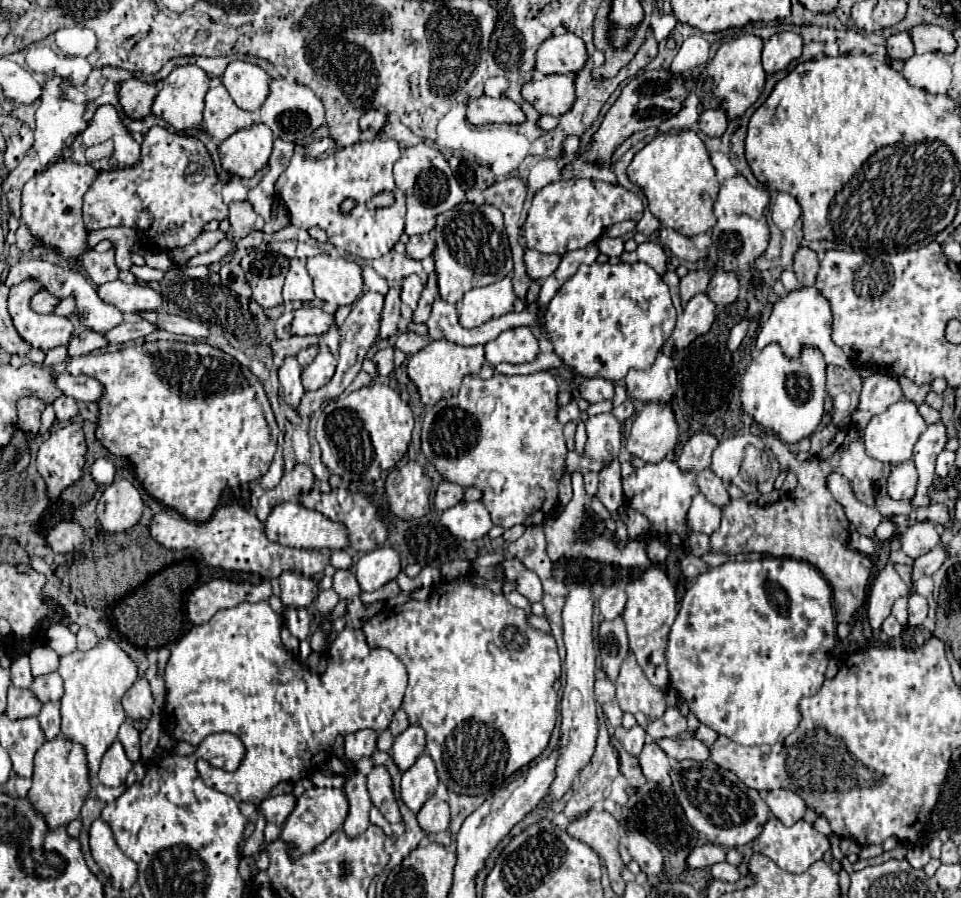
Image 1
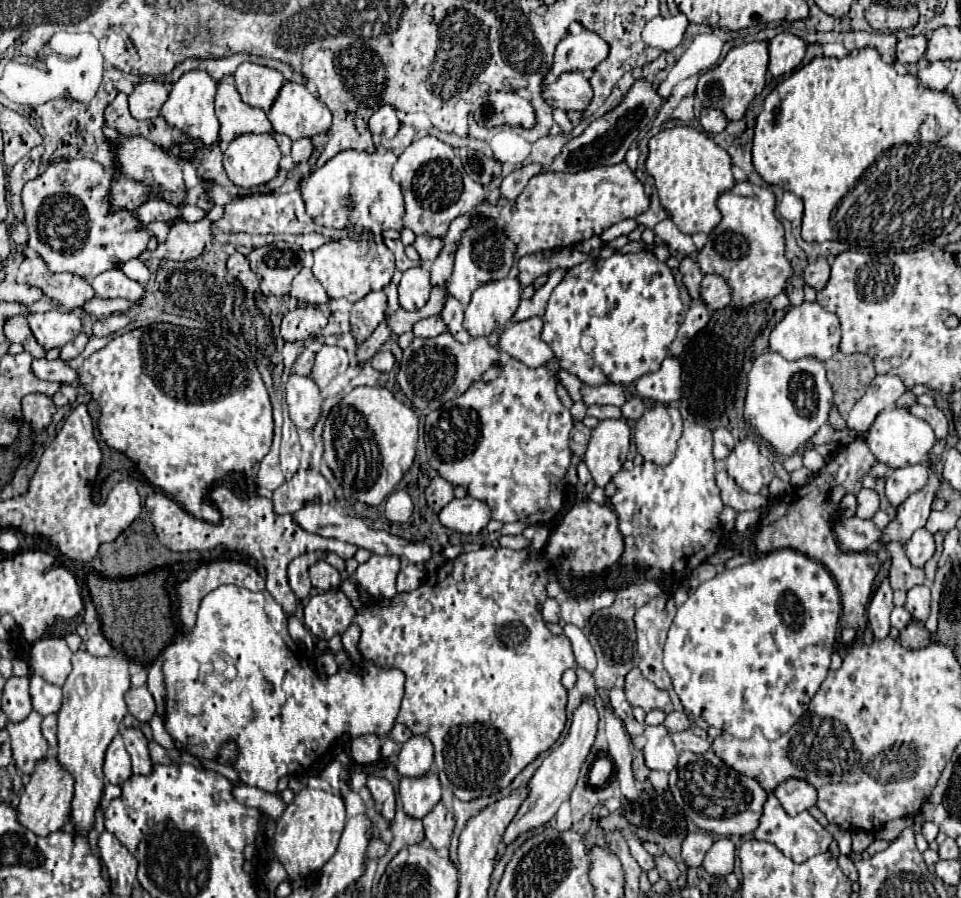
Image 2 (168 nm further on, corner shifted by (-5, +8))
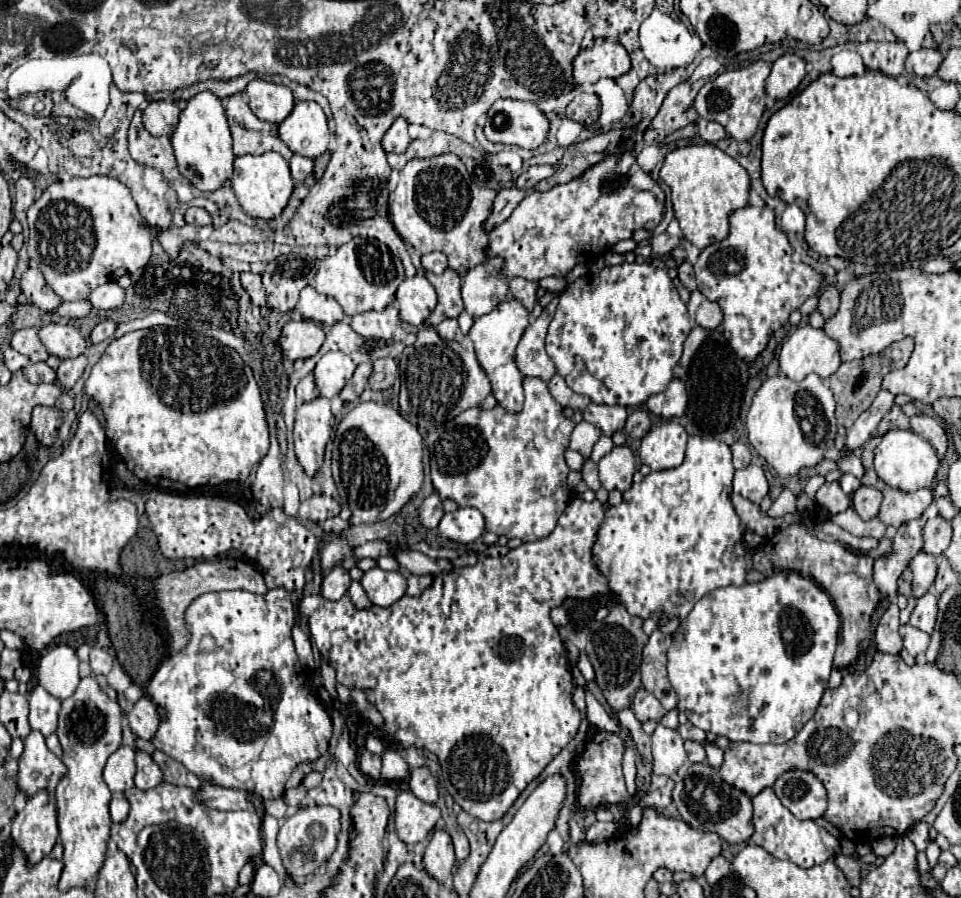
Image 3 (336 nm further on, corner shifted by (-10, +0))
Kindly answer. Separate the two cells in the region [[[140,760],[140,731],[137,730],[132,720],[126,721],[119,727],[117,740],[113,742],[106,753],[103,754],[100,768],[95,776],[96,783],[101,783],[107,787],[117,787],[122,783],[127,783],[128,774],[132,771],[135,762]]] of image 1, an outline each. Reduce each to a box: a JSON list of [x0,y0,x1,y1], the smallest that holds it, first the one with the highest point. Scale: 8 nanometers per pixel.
[[117,718,140,762],[95,741,135,787]]

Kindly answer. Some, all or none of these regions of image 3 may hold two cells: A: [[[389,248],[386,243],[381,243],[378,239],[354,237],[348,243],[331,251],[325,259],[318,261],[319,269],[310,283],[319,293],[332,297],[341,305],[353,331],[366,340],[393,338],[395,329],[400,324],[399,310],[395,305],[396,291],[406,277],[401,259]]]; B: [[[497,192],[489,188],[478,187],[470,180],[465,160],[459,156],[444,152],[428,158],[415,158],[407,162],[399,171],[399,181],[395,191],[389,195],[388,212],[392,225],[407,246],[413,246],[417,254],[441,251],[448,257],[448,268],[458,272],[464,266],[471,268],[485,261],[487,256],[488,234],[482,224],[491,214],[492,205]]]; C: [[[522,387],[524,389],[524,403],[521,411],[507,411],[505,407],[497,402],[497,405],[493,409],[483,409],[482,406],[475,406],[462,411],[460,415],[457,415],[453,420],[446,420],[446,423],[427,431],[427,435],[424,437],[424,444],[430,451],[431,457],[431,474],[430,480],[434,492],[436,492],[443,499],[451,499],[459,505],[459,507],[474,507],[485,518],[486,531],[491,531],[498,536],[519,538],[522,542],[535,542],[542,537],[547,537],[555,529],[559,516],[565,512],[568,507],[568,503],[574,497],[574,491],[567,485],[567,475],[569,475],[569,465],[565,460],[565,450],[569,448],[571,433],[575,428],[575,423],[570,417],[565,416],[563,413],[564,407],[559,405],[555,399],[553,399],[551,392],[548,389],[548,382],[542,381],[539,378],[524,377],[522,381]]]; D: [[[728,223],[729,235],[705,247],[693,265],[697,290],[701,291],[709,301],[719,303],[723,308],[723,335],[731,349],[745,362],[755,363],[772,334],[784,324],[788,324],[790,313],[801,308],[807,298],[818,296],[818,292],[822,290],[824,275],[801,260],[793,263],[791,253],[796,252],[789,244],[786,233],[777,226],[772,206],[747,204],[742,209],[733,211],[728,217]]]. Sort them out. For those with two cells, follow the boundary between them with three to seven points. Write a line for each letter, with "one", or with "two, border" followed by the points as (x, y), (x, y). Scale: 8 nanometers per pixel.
A: two, border (394, 304), (389, 304), (380, 310), (372, 309), (359, 312), (349, 319)
B: one
C: one
D: one

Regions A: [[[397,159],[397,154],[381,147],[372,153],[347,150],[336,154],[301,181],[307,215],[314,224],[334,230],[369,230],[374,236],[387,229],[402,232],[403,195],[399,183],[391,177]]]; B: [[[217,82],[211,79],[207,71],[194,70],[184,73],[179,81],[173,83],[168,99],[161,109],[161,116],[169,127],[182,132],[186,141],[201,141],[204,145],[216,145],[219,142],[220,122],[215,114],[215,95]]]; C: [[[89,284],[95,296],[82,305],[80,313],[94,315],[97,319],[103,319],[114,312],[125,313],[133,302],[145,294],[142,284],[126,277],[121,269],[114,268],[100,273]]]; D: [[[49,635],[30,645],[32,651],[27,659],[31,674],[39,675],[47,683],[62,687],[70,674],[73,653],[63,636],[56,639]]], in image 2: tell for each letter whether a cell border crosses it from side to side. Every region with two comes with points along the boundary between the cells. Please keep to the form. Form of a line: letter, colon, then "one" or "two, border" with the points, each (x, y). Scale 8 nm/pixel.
A: one
B: one
C: two, border (95, 296), (99, 298), (126, 298), (132, 302)
D: one

